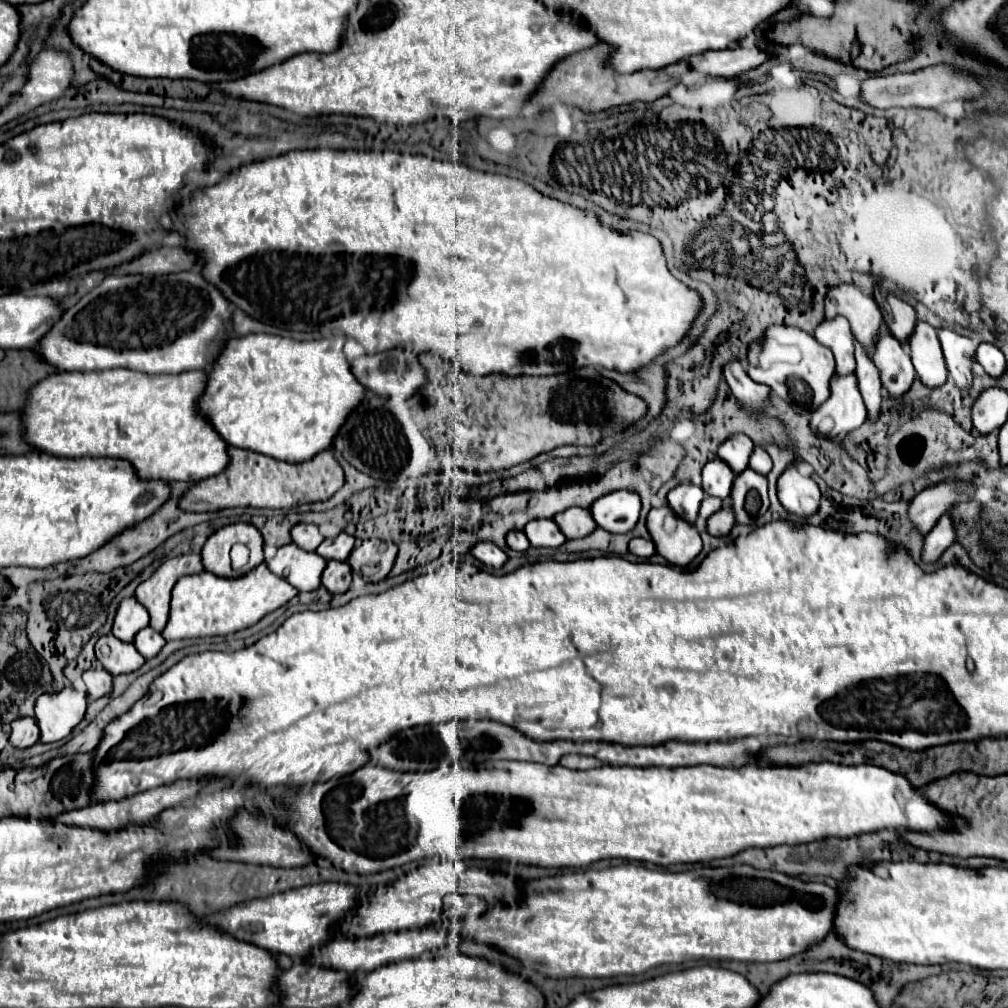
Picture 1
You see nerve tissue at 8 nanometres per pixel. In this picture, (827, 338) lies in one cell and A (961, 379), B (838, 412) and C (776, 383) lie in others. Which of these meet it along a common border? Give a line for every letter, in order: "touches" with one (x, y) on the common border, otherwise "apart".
A: apart
B: touches (844, 375)
C: touches (827, 348)

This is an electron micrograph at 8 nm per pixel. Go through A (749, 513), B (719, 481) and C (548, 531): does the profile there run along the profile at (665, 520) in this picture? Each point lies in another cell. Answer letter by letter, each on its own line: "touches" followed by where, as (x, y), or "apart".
A: apart
B: apart
C: apart

